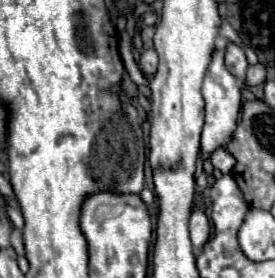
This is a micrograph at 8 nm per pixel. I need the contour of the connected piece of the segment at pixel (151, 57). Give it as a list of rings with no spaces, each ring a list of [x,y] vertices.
[[[149,49],[149,51],[143,51],[143,53],[141,53],[139,67],[141,67],[141,71],[145,73],[145,77],[147,77],[147,79],[151,79],[151,77],[155,75],[155,71],[157,71],[157,63],[159,63],[159,59],[157,59],[157,53],[155,53],[153,49]]]

